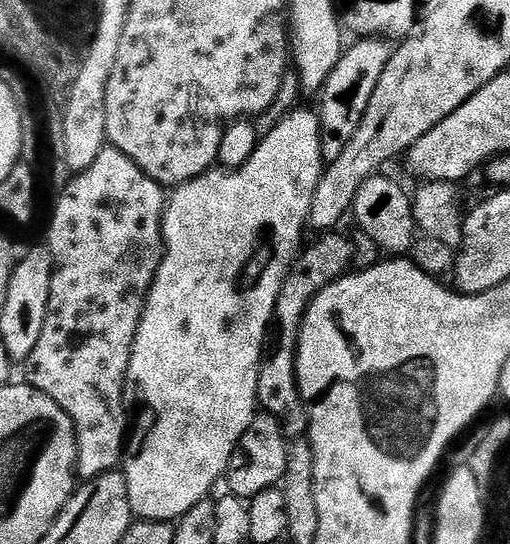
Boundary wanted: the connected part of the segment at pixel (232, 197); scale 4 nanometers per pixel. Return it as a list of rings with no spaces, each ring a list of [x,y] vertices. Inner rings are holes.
[[[301,109],[291,110],[281,123],[271,130],[271,133],[259,140],[255,153],[251,153],[251,157],[236,169],[210,169],[198,179],[191,180],[190,183],[182,183],[180,187],[176,188],[168,196],[161,221],[161,237],[163,240],[164,251],[157,264],[157,272],[153,275],[153,284],[149,287],[149,296],[145,299],[145,312],[141,315],[139,321],[139,329],[135,333],[135,341],[131,349],[131,361],[129,368],[125,374],[125,381],[128,390],[137,398],[137,403],[141,406],[141,412],[137,415],[137,428],[132,428],[131,434],[127,439],[127,446],[123,451],[123,474],[127,481],[127,497],[131,501],[131,509],[134,516],[138,520],[148,521],[151,523],[173,523],[181,519],[190,511],[195,505],[199,505],[199,501],[210,498],[214,493],[213,486],[217,482],[226,478],[229,463],[233,460],[234,453],[237,452],[237,443],[243,437],[243,433],[247,433],[247,429],[251,425],[251,421],[257,418],[259,414],[259,404],[257,402],[257,378],[259,377],[259,365],[261,364],[261,349],[265,346],[265,336],[269,334],[269,324],[273,322],[273,314],[275,313],[275,301],[279,301],[279,293],[283,289],[285,279],[289,276],[289,271],[293,268],[293,262],[297,260],[299,252],[302,250],[303,242],[301,243],[301,234],[307,231],[307,224],[309,221],[309,214],[311,213],[311,197],[315,197],[315,185],[319,185],[321,180],[321,172],[323,170],[323,160],[321,158],[321,117],[316,110],[301,111]]]

